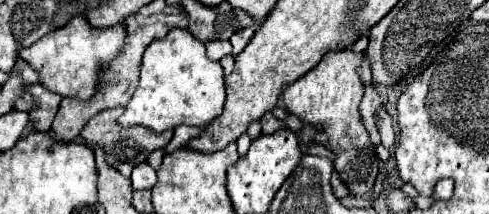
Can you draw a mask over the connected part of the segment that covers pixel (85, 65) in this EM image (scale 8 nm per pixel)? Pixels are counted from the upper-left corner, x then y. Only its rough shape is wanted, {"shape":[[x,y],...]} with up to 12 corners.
{"shape":[[72,17],[18,57],[40,83],[90,99],[126,29]]}

